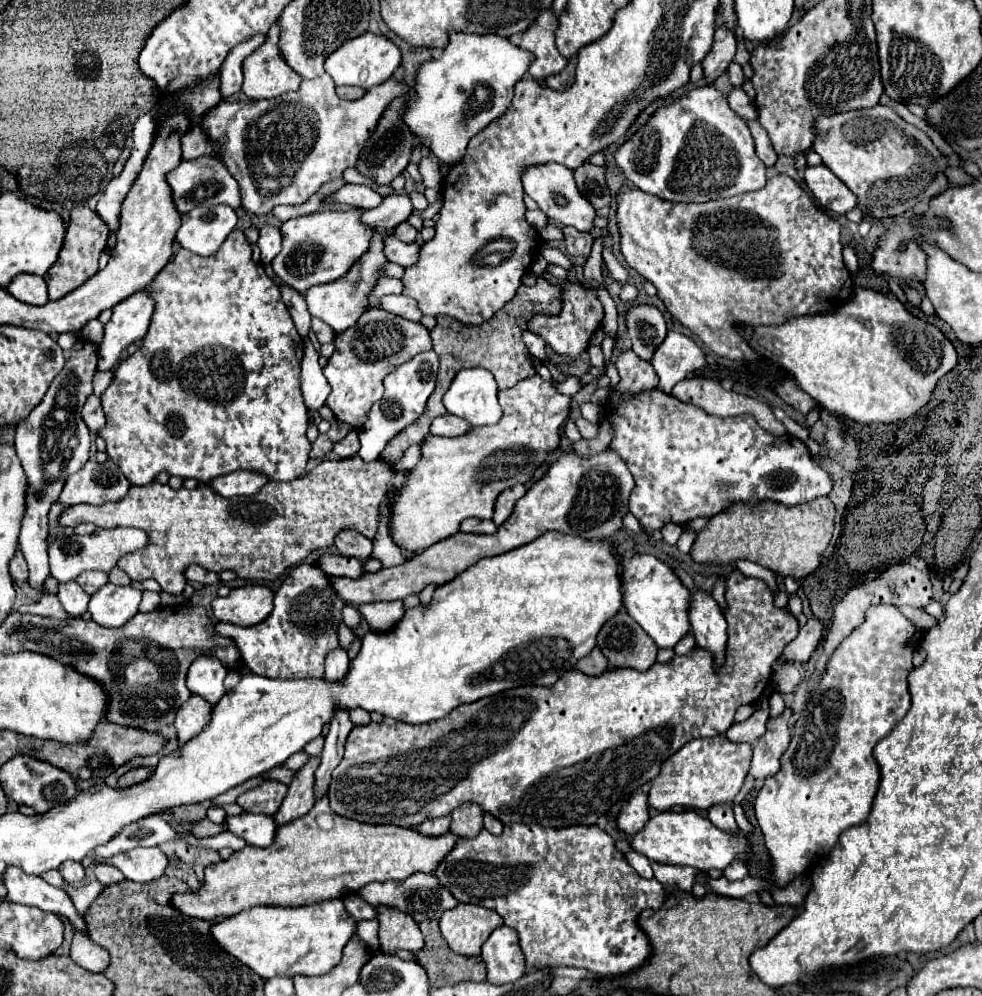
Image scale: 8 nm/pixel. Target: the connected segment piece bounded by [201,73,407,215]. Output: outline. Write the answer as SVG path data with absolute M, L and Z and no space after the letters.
M325 73L313 81L303 81L295 93L287 93L275 99L261 101L221 101L213 107L201 121L201 129L221 145L221 153L215 153L217 161L221 161L241 189L241 205L253 215L267 215L277 205L301 205L305 203L321 185L331 179L341 179L345 169L357 165L357 157L367 137L377 129L377 121L381 113L385 113L389 101L407 95L407 83L391 77L389 81L369 89L365 97L357 101L339 99L333 87L333 79Z

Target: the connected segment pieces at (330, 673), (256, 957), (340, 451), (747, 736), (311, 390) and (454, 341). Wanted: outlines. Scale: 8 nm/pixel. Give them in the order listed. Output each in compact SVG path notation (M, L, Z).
M343 647L333 649L333 651L325 657L325 679L329 679L329 681L337 681L337 679L345 677L347 667L349 667L347 649L343 649Z
M341 899L323 901L319 905L307 905L307 907L283 907L283 909L255 907L211 925L213 941L217 941L217 945L221 945L225 953L231 953L233 957L237 957L237 961L241 961L243 965L249 965L261 979L295 977L295 975L309 975L309 977L325 975L329 969L333 969L341 961L341 951L353 935L355 935L355 919L345 911Z
M353 429L345 439L341 439L337 445L333 447L333 453L337 457L355 457L359 451L359 433Z
M763 701L761 707L747 721L733 723L731 729L725 733L725 737L731 739L731 741L739 741L739 743L753 745L765 733L767 721L769 721L769 703Z
M311 341L305 343L305 357L303 357L303 369L301 369L301 391L303 399L309 411L317 411L325 405L325 399L331 391L327 379L321 373L321 367L317 363L319 353L311 345Z
M539 277L533 287L521 285L521 289L513 297L513 301L509 301L503 309L499 309L489 321L485 321L481 325L463 325L463 323L459 323L459 321L455 321L451 317L439 315L437 317L437 325L431 331L433 351L439 355L439 361L441 361L437 387L435 387L433 395L427 401L425 413L413 425L407 425L401 433L397 433L397 437L393 437L387 443L387 447L385 447L385 451L381 453L379 459L383 459L389 465L395 465L401 459L401 455L403 455L403 451L407 447L423 443L423 439L429 435L431 421L435 417L447 413L447 409L445 409L445 405L443 405L441 399L443 399L445 391L449 389L453 377L461 369L483 367L483 369L491 371L493 377L495 377L495 381L497 381L497 385L499 385L499 389L509 389L517 381L529 377L529 361L527 361L529 351L527 351L525 343L521 341L521 333L527 329L527 321L529 321L531 315L535 315L535 313L551 313L551 315L555 315L555 313L559 313L559 307L561 307L561 289L555 287L555 285L551 285L543 277Z

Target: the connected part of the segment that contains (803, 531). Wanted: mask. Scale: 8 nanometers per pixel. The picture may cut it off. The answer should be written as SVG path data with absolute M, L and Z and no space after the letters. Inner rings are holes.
M819 497L795 507L777 505L775 501L761 501L761 505L733 505L725 513L711 517L703 531L699 531L691 557L697 563L731 563L749 559L783 577L793 575L801 579L819 567L819 555L827 549L833 535L835 505L829 497Z

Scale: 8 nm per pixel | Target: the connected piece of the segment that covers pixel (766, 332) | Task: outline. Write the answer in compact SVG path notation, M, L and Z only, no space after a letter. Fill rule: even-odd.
M857 287L855 293L847 299L847 303L843 303L837 311L829 311L829 313L817 313L817 315L801 315L801 317L791 317L787 319L785 323L781 325L759 325L759 327L747 327L747 325L737 325L737 327L745 327L745 331L741 333L743 339L753 347L755 353L759 353L763 359L769 359L773 361L775 365L779 365L783 371L787 371L791 377L795 377L795 381L799 383L799 387L809 393L813 399L817 399L817 403L821 403L823 409L831 411L831 413L837 413L837 415L845 415L853 421L859 421L859 423L893 423L897 419L907 419L911 415L915 415L929 399L931 399L931 393L937 385L937 381L947 375L951 369L955 369L957 365L957 353L955 353L955 347L951 345L951 341L931 323L911 315L903 303L899 299L889 299L887 295L879 293L879 291L873 291L873 289L863 289L863 287Z

